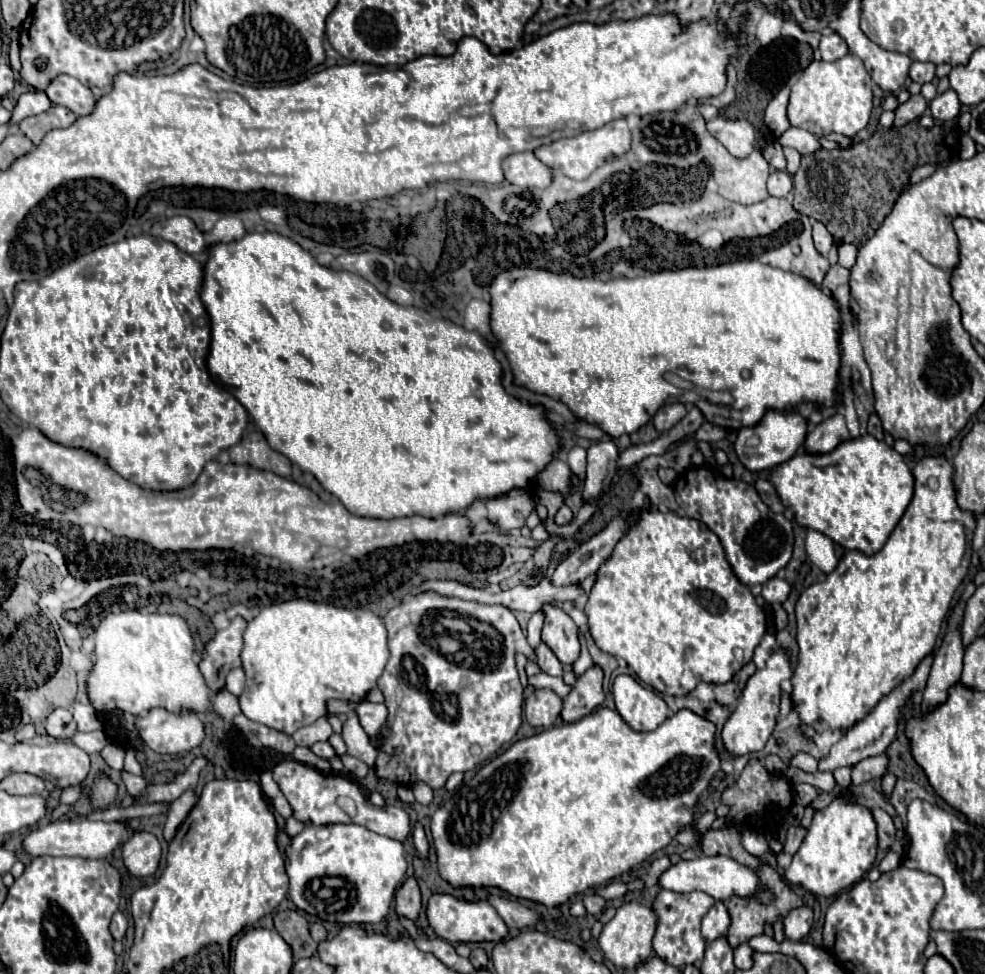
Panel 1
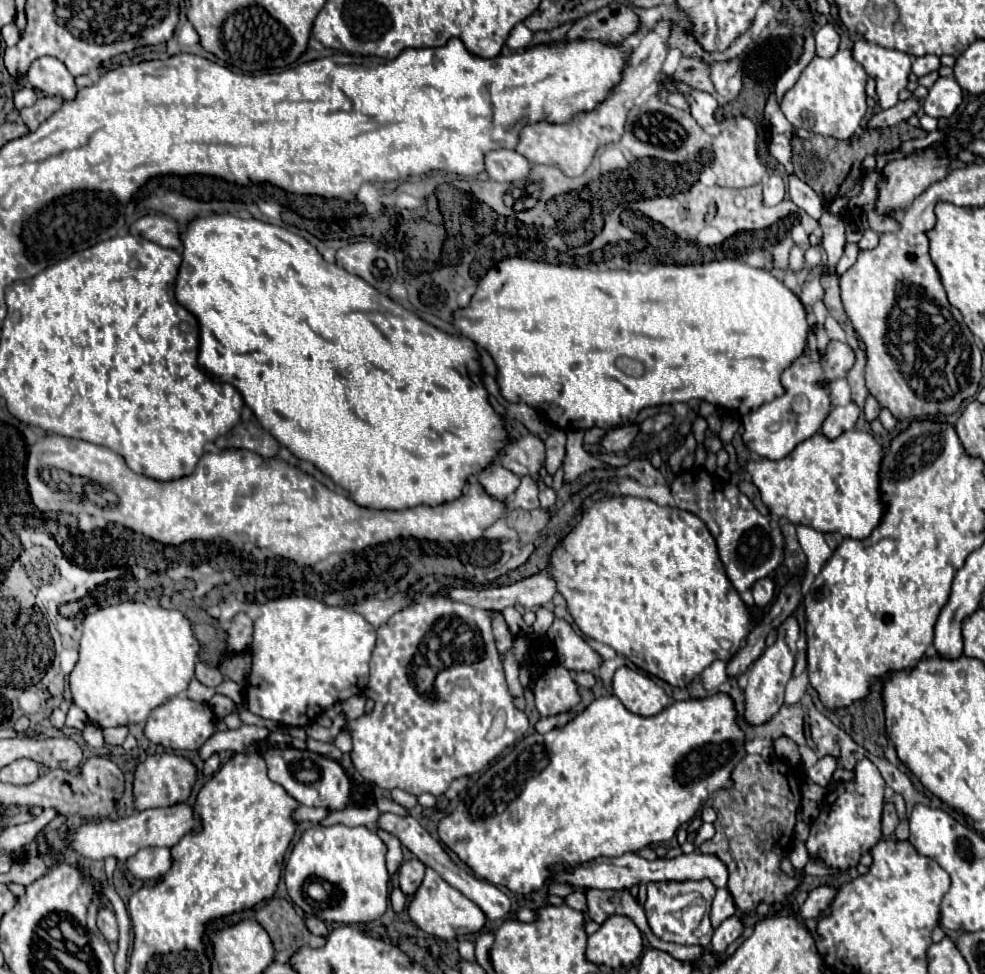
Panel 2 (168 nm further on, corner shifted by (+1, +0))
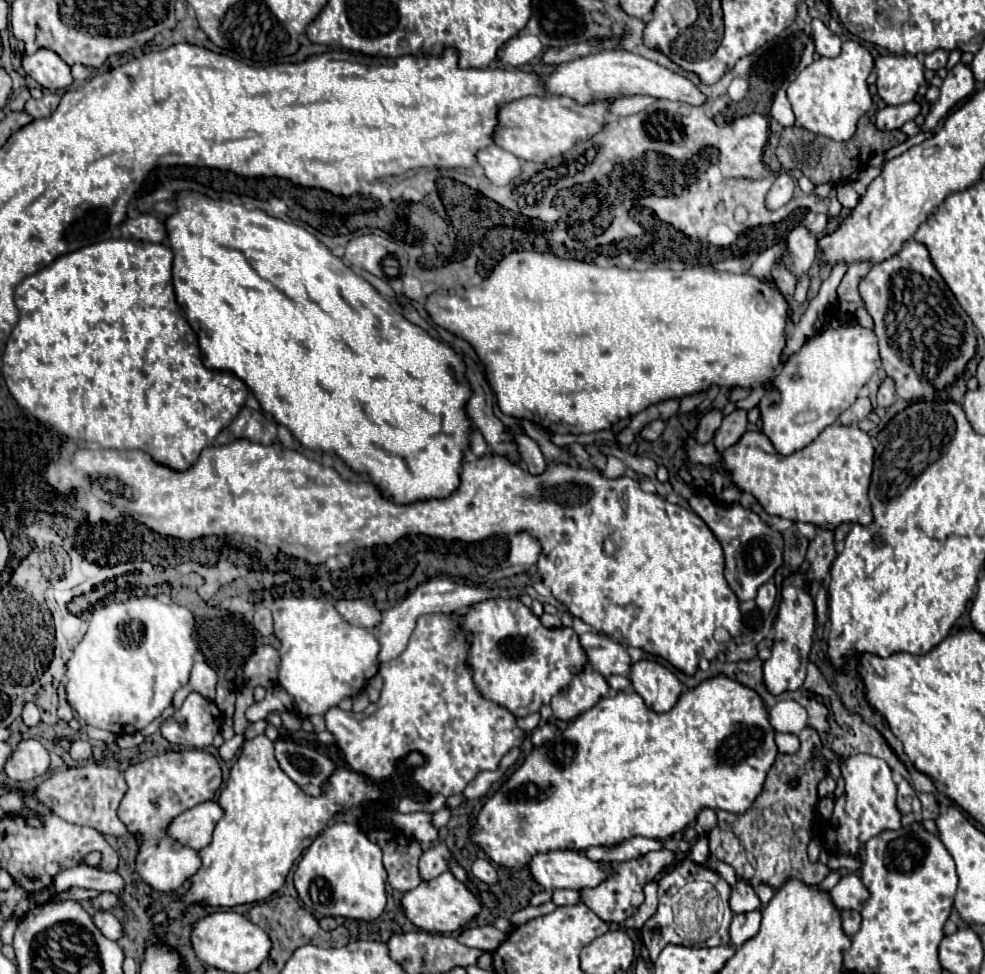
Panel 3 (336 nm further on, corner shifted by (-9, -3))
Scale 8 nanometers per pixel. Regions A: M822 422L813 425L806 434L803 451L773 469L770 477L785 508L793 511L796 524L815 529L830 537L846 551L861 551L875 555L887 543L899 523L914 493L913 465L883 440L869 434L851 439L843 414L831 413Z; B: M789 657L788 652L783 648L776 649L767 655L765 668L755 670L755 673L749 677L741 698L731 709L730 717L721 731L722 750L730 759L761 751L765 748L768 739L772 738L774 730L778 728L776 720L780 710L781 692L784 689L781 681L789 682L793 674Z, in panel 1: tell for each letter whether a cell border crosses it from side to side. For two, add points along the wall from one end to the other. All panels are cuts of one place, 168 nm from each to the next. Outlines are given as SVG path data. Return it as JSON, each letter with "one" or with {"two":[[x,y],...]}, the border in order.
{"A":{"two":[[850,438],[843,440],[823,454],[811,454],[803,451]]},"B":"one"}

